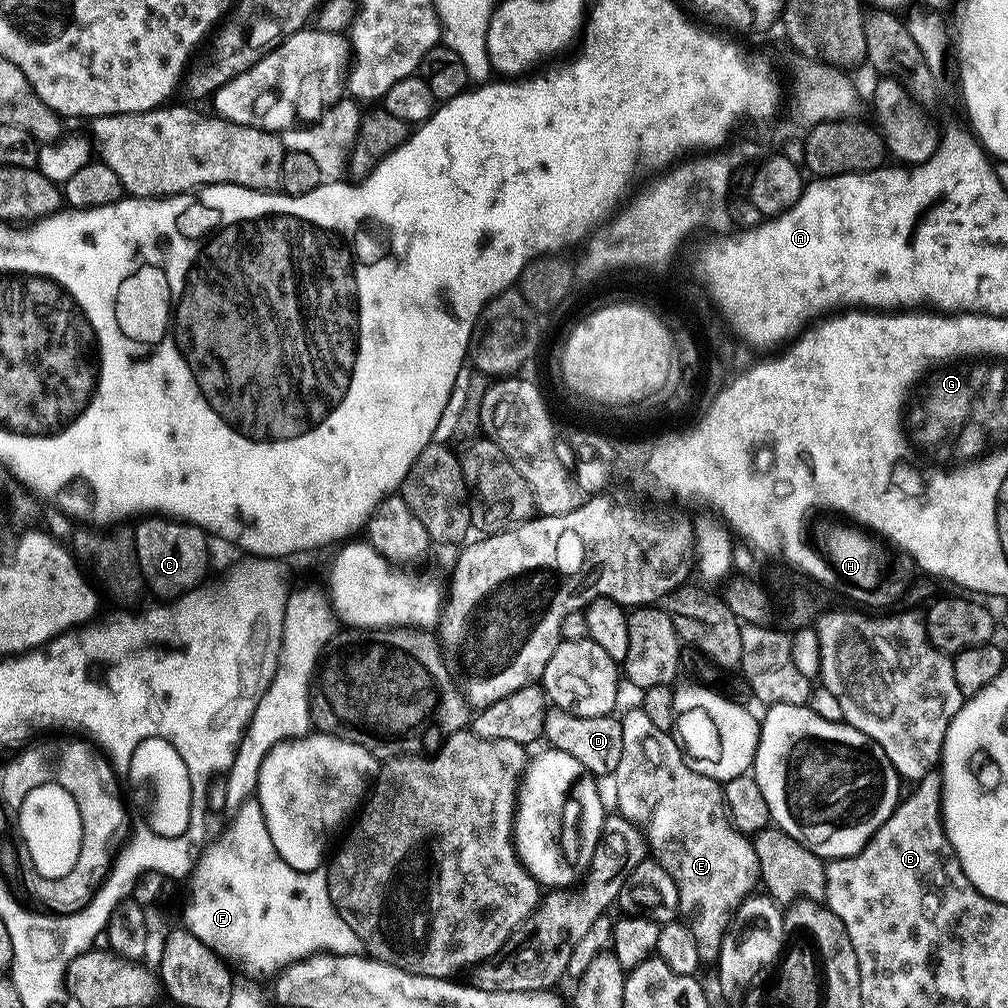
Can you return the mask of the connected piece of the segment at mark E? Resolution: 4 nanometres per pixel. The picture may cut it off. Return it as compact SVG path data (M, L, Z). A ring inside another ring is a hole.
M642 708L625 711L620 725L624 749L622 762L618 762L615 771L619 815L646 830L647 851L676 883L680 903L678 916L693 936L694 946L697 947L701 961L719 961L720 947L726 939L727 932L724 931L727 930L732 915L737 915L738 909L757 891L761 883L758 856L755 854L753 841L732 823L724 801L721 781L712 780L709 776L690 770L677 737L671 731L658 730Z

